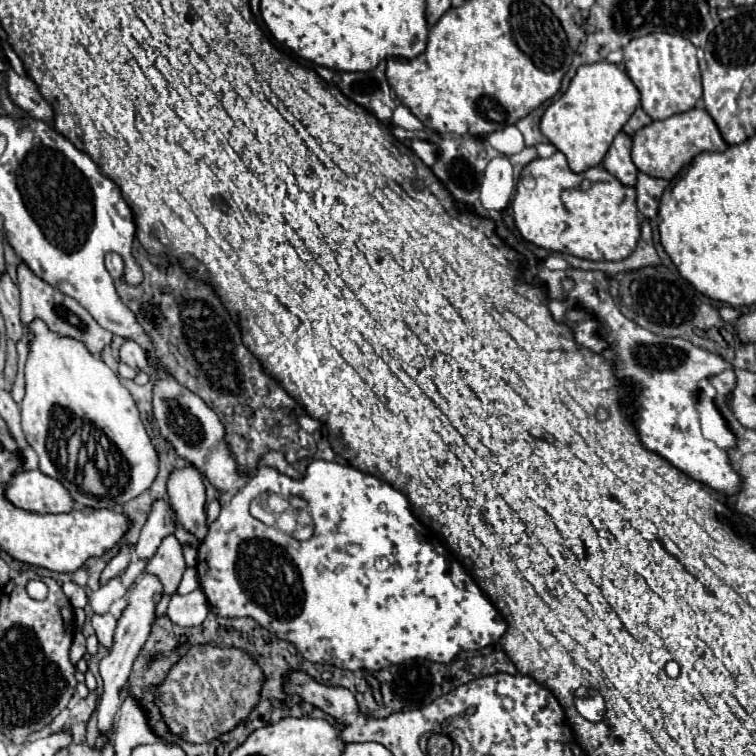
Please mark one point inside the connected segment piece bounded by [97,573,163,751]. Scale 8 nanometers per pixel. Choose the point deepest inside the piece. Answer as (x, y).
(133, 628)

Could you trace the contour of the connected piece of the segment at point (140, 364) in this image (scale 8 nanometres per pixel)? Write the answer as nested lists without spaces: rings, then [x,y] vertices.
[[[125,341],[119,347],[119,359],[123,363],[127,363],[129,367],[133,367],[133,369],[147,369],[149,367],[145,351],[135,341]]]

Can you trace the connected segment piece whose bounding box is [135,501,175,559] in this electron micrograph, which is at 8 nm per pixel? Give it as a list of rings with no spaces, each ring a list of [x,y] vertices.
[[[155,501],[153,511],[145,523],[145,527],[141,529],[141,537],[137,541],[137,557],[139,559],[151,559],[157,553],[157,547],[161,545],[163,537],[175,531],[175,513],[173,509],[163,503],[163,501]]]

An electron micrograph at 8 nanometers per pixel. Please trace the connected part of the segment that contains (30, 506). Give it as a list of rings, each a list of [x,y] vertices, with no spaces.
[[[19,471],[5,485],[7,499],[35,513],[69,513],[75,507],[71,493],[53,477],[37,471]]]

